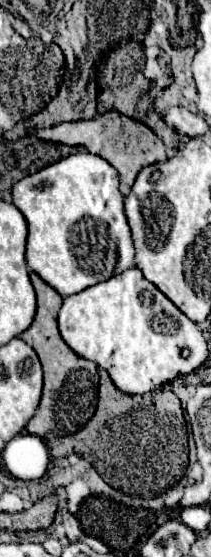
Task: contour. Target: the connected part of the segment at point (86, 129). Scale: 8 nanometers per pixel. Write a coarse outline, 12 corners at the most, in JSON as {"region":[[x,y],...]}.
{"region":[[117,111],[39,129],[83,145],[119,171],[129,195],[143,167],[167,161],[163,141]]}

